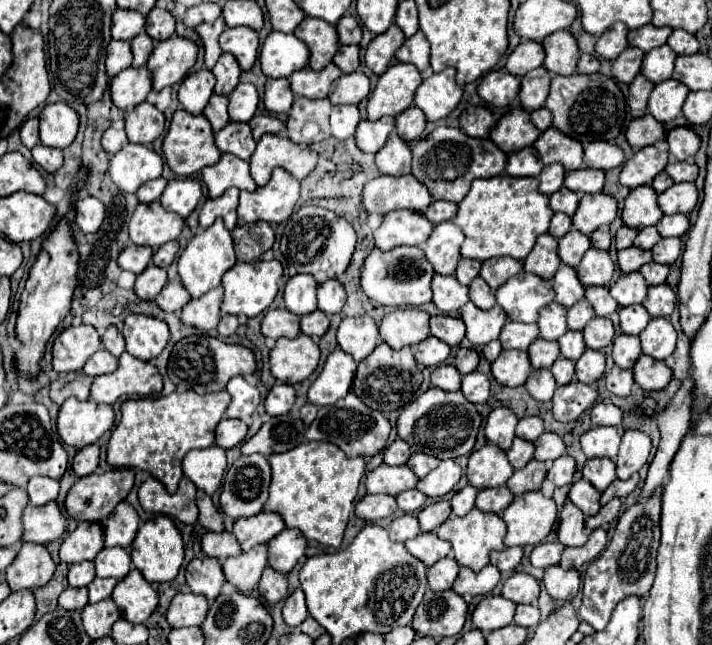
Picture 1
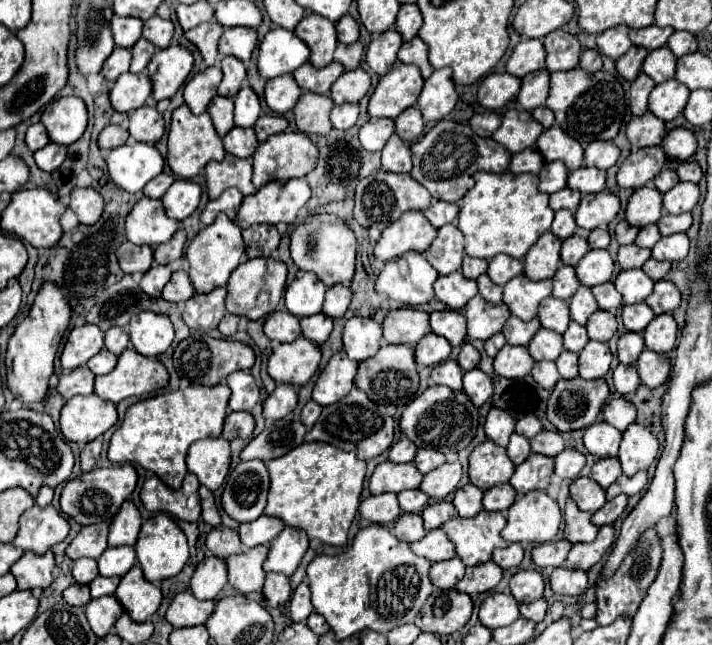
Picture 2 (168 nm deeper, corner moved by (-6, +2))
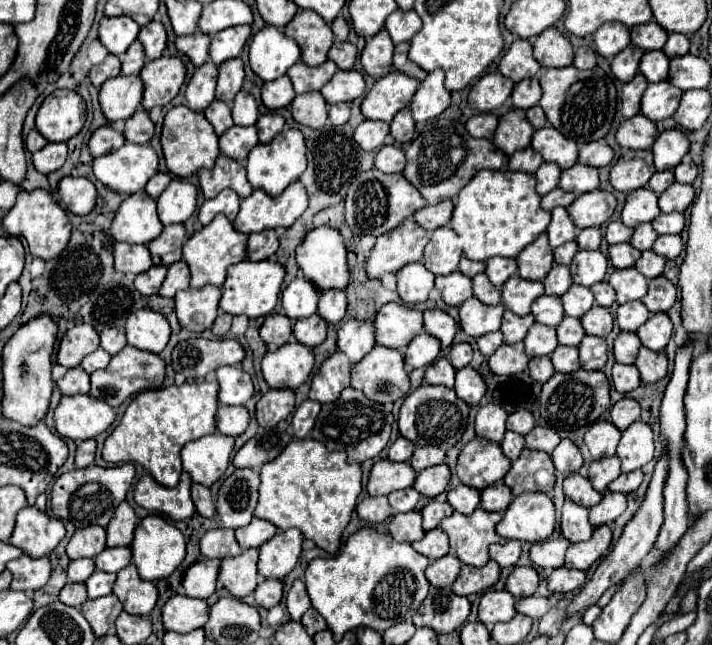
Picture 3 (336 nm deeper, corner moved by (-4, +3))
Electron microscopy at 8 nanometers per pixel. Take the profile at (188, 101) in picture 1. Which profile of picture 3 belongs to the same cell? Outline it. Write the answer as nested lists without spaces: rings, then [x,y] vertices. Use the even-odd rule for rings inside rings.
[[[207,61],[201,65],[187,83],[185,97],[193,111],[205,111],[209,103],[215,99],[215,83],[217,83],[217,65]]]

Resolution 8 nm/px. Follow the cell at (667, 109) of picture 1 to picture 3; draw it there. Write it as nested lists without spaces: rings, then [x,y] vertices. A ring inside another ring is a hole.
[[[669,81],[653,83],[647,87],[641,99],[641,113],[647,115],[651,121],[661,121],[665,119],[663,115],[673,115],[679,107],[683,91],[673,87]]]

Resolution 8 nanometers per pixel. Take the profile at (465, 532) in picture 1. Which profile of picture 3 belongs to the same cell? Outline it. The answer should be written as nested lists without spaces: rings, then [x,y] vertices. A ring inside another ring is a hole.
[[[477,507],[471,515],[453,513],[441,521],[441,529],[449,537],[451,553],[461,559],[465,565],[483,567],[489,561],[487,547],[491,543],[505,543],[497,535],[495,527],[501,521],[501,513],[489,513],[483,507]]]

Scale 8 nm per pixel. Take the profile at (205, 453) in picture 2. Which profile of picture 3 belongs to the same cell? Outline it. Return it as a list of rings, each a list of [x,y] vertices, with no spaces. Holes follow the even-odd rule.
[[[223,433],[205,435],[201,439],[185,443],[181,449],[183,469],[195,483],[211,487],[223,477],[233,453],[233,443],[235,439]]]

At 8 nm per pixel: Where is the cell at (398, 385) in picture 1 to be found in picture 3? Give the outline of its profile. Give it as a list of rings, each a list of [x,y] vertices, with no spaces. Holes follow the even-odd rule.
[[[381,345],[373,347],[365,359],[353,365],[351,387],[363,391],[375,403],[393,403],[403,399],[411,389],[403,353]]]

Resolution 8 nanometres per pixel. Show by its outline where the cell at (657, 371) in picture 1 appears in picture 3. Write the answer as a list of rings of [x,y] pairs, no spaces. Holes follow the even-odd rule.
[[[641,347],[635,365],[641,373],[643,383],[657,383],[667,375],[667,353],[665,351],[655,353],[647,347]]]

